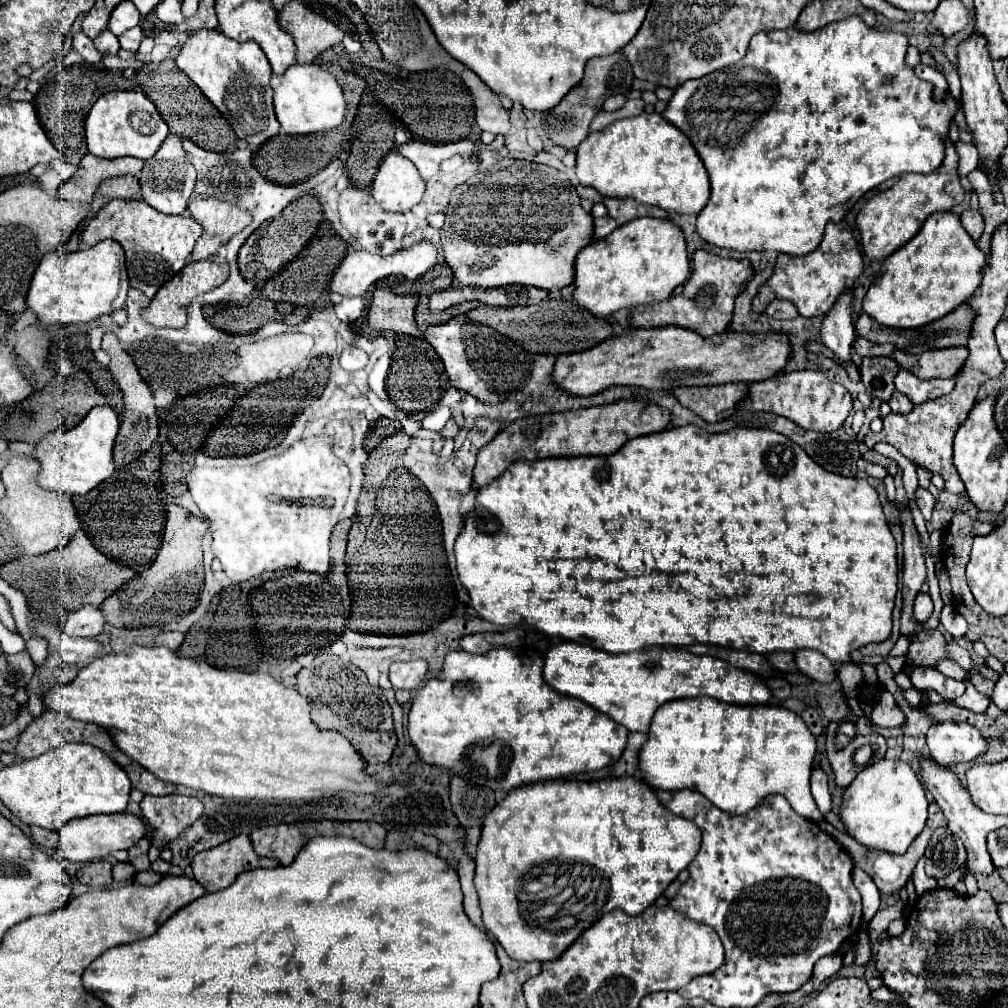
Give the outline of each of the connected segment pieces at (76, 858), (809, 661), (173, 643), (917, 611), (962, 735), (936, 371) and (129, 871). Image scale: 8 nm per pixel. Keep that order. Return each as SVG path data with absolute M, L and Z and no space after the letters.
M126 811L118 813L118 815L92 815L86 819L74 819L74 821L66 823L66 827L62 829L62 839L60 839L58 849L60 849L62 857L66 857L68 861L90 863L94 859L108 857L112 851L118 851L118 849L128 851L146 833L148 833L148 827L138 815L132 815Z
M806 649L806 651L798 651L794 655L796 655L798 669L804 675L808 675L810 679L820 681L820 683L830 683L836 679L836 667L822 653Z
M162 633L156 637L156 645L166 645L168 649L176 651L184 641L184 635L182 633Z
M918 593L916 601L914 601L914 617L924 623L924 621L930 619L932 611L934 611L934 605L932 605L930 595L928 593Z
M956 721L932 725L928 731L930 755L942 767L974 761L986 753L990 741L992 739L984 737L976 727Z
M948 347L948 349L934 349L920 355L910 355L904 351L894 351L892 357L898 365L918 379L950 379L958 373L968 357L966 347Z
M116 863L114 865L114 881L126 883L126 881L132 881L134 875L136 875L136 869L130 863Z

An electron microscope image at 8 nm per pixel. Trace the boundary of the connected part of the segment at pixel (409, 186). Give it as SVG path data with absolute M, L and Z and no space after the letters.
M390 151L370 187L370 195L384 211L408 211L420 203L424 195L424 181L416 165L398 151Z

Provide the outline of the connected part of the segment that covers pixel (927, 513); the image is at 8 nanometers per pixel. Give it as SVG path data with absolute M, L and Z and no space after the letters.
M922 487L916 489L916 503L918 503L918 509L922 511L924 519L930 521L930 517L932 517L932 509L934 509L934 497L930 495L930 491L924 491Z

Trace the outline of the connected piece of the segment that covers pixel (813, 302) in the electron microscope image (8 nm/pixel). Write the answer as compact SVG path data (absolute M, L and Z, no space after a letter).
M828 223L824 241L814 253L806 257L778 255L772 277L758 289L758 293L752 299L752 309L756 313L764 313L768 303L772 303L774 299L790 299L798 307L802 317L822 317L824 313L830 311L838 293L854 285L860 273L862 273L862 255L852 229L848 225Z

